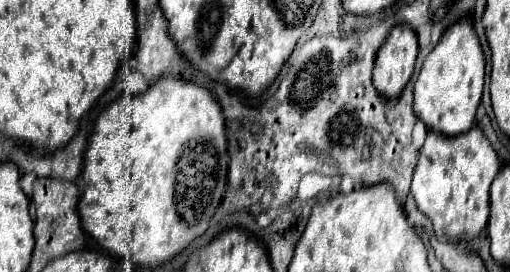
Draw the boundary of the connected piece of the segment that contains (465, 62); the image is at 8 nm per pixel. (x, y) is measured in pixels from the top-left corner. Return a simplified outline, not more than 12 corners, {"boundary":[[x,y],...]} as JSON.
{"boundary":[[459,19],[427,55],[415,115],[445,137],[467,133],[485,55]]}

